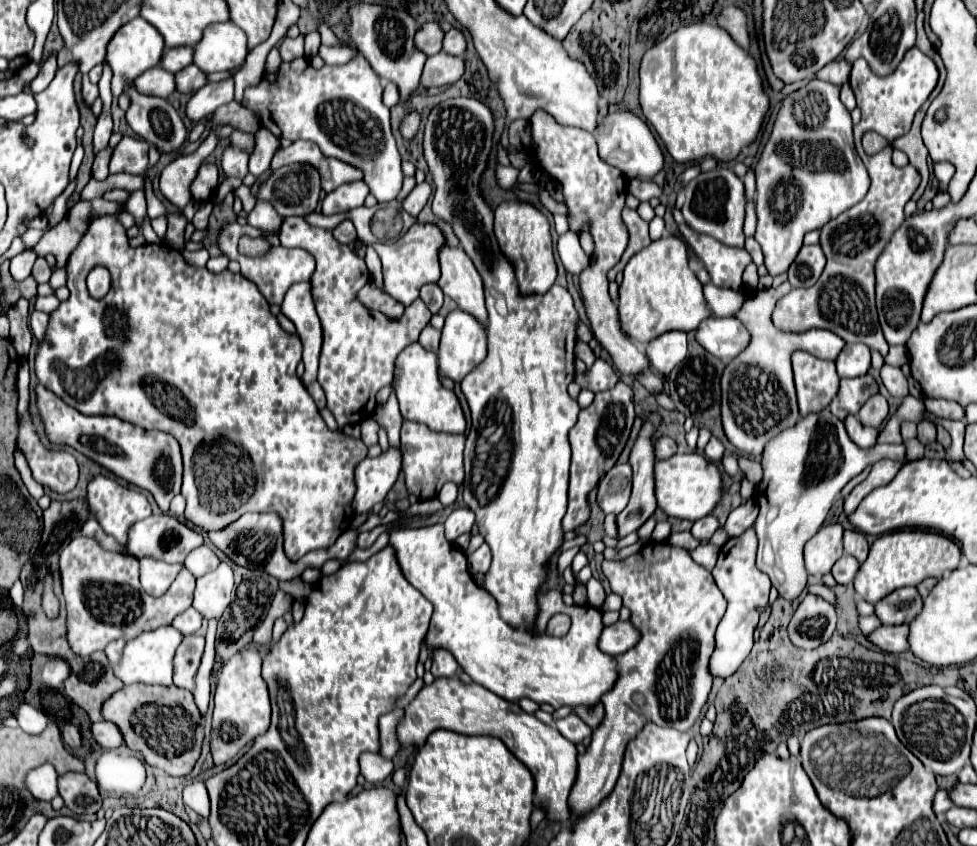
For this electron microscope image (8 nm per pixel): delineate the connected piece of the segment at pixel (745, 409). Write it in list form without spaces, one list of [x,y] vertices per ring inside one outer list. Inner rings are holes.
[[[789,282],[777,286],[777,288],[767,288],[767,290],[757,290],[755,294],[751,294],[749,300],[743,302],[743,306],[735,312],[735,318],[743,322],[743,326],[749,330],[751,340],[747,344],[747,348],[733,358],[723,374],[721,374],[721,424],[723,424],[723,432],[727,436],[727,440],[743,454],[761,456],[761,450],[765,446],[765,442],[769,442],[769,438],[773,438],[775,434],[779,434],[781,430],[795,426],[797,418],[799,418],[799,410],[797,410],[797,398],[795,398],[795,386],[793,386],[793,370],[791,370],[791,354],[797,350],[807,350],[809,354],[823,358],[823,360],[835,360],[837,354],[841,352],[841,348],[845,346],[845,341],[839,336],[835,336],[829,330],[807,330],[805,334],[781,334],[781,330],[777,330],[771,324],[771,312],[775,302],[785,296],[789,292]]]

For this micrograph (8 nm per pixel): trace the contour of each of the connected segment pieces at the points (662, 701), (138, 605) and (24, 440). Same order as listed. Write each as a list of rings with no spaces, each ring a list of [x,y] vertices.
[[[649,542],[637,554],[627,556],[625,560],[603,560],[601,570],[609,580],[611,592],[619,594],[623,606],[631,610],[629,620],[641,632],[641,638],[631,650],[615,656],[619,672],[617,682],[601,696],[601,702],[605,704],[605,720],[599,724],[599,728],[593,730],[593,740],[587,746],[587,752],[579,756],[577,782],[569,798],[573,818],[585,810],[595,808],[613,790],[621,772],[625,746],[641,730],[641,726],[645,726],[645,722],[655,722],[657,726],[675,728],[679,732],[687,732],[695,724],[713,686],[709,658],[715,650],[717,624],[721,622],[727,608],[727,600],[717,588],[711,572],[693,562],[683,548],[671,548],[667,542]]]
[[[79,536],[59,556],[59,572],[67,608],[67,642],[73,654],[89,656],[103,650],[107,642],[117,638],[135,638],[141,630],[155,630],[171,624],[193,602],[195,578],[189,570],[181,570],[165,592],[165,596],[153,598],[139,584],[139,562],[129,554],[115,554],[103,550],[95,538]]]
[[[29,414],[25,418],[17,416],[17,426],[17,448],[23,452],[33,478],[51,492],[71,492],[79,478],[77,460],[65,450],[51,450],[43,446]]]

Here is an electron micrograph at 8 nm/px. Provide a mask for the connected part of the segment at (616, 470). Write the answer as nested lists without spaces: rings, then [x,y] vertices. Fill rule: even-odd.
[[[617,464],[613,466],[597,484],[597,504],[603,514],[619,514],[629,502],[629,482],[631,466]]]

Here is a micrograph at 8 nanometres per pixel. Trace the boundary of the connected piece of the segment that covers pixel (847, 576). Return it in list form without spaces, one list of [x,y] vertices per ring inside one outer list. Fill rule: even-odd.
[[[843,554],[843,556],[835,562],[831,574],[833,574],[833,578],[837,580],[837,584],[851,584],[853,578],[855,578],[855,574],[857,574],[857,570],[859,570],[859,562],[857,562],[853,556]]]

